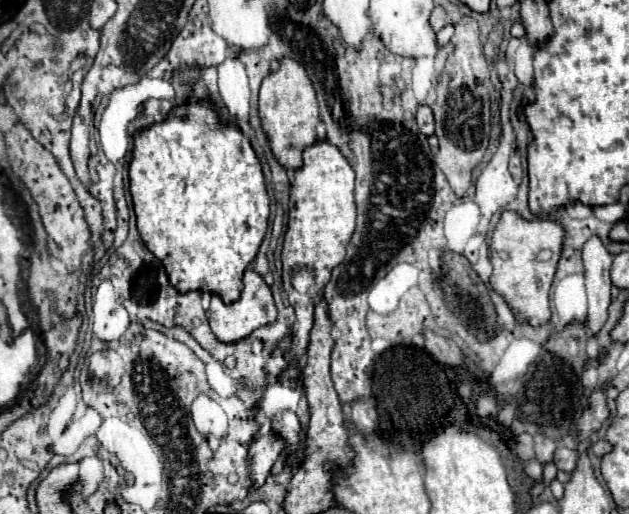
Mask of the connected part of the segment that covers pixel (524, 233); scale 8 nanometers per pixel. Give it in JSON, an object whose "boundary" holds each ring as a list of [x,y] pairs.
{"boundary":[[[504,211],[490,243],[490,261],[494,273],[490,277],[492,289],[504,297],[504,301],[514,307],[520,317],[524,317],[532,325],[546,323],[550,319],[548,307],[548,291],[556,271],[556,263],[560,259],[564,231],[558,223],[538,219],[526,221],[520,219],[512,211]]]}

